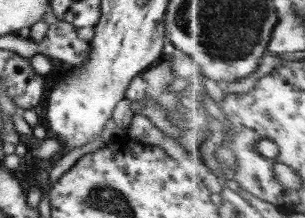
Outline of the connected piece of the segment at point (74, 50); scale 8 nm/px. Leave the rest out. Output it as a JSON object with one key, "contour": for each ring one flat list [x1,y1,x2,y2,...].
{"contour":[[57,20,50,25,45,38,38,43,40,52,68,66,86,63,90,51,89,42,79,39,76,29,71,22]]}

